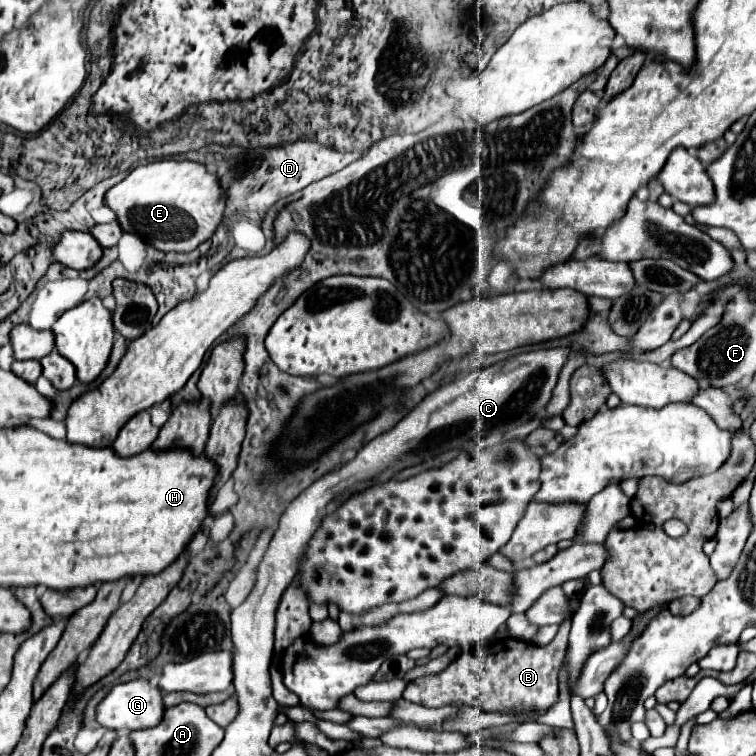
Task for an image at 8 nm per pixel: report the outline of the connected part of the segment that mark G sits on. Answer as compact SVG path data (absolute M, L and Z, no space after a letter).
M143 678L117 684L97 706L97 722L111 730L125 730L125 728L141 730L141 728L157 726L157 722L161 722L161 714L165 714L165 706L161 706L161 698L163 692Z

